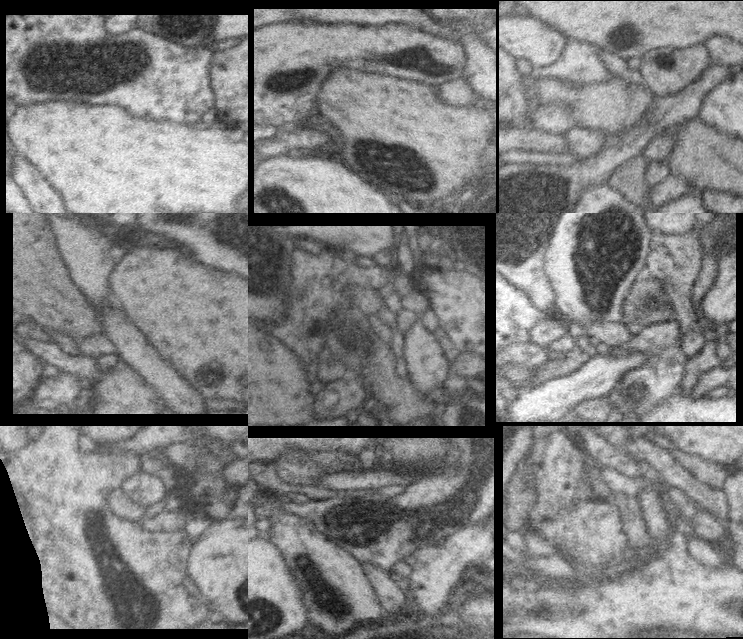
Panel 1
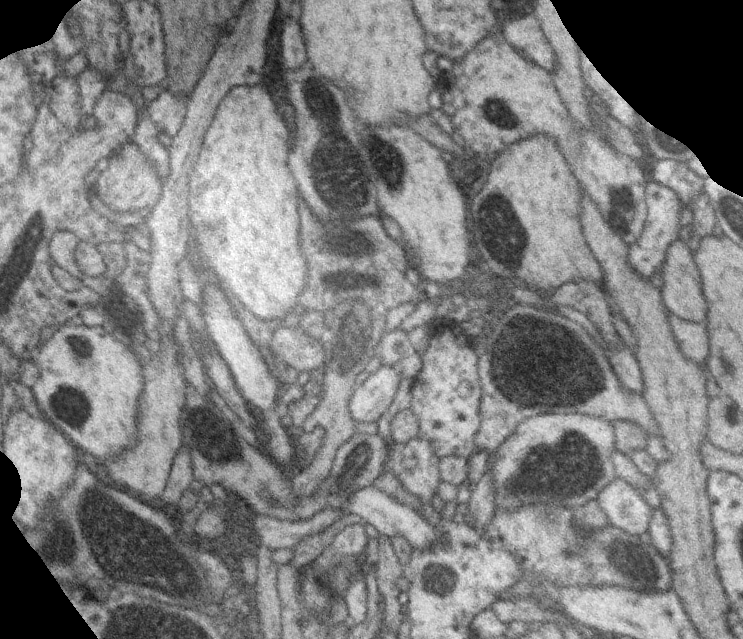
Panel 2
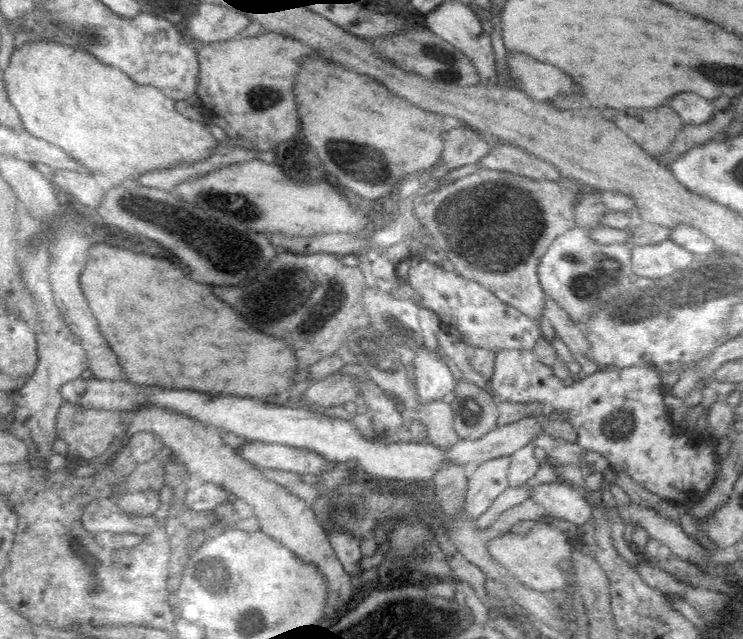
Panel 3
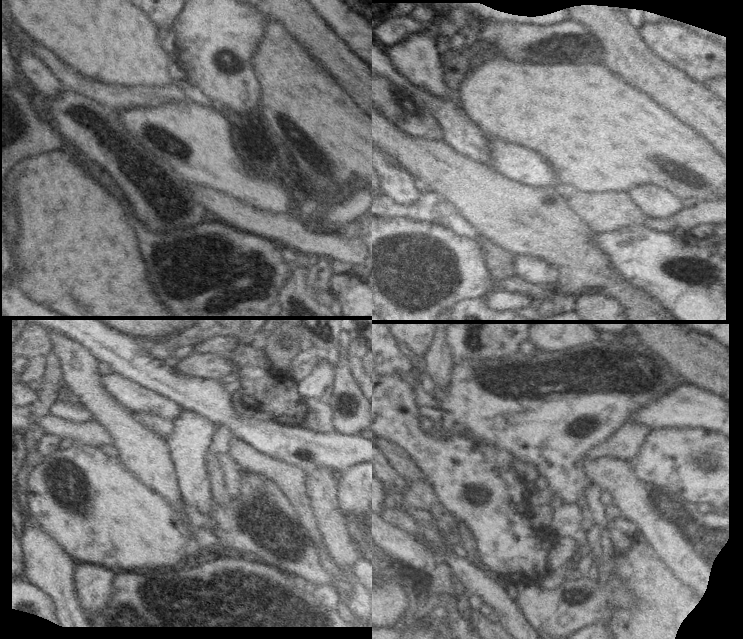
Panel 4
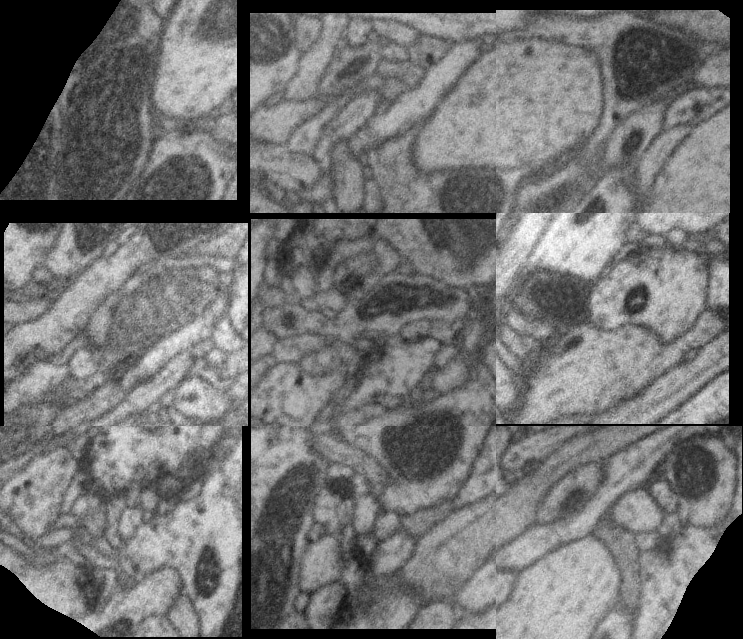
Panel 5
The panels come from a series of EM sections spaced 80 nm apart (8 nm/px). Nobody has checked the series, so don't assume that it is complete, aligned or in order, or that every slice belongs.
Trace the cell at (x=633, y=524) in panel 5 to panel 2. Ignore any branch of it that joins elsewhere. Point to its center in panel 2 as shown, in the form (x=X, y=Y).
(x=646, y=256)

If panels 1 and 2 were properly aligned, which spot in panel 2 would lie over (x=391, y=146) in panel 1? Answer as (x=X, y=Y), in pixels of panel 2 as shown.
(x=518, y=228)

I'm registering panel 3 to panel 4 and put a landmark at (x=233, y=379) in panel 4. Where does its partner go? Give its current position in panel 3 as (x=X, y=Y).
(x=349, y=409)

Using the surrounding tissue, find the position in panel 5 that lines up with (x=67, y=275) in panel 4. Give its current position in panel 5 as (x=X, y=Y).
(x=492, y=102)

